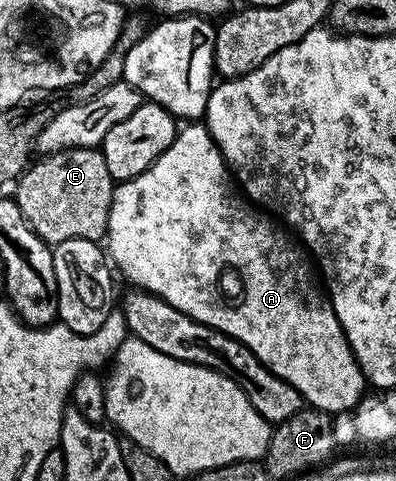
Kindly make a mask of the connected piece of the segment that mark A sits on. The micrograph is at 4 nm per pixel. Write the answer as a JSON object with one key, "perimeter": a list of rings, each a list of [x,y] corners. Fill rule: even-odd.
{"perimeter":[[[185,124],[178,129],[177,139],[173,141],[171,148],[167,148],[167,152],[163,152],[163,156],[159,156],[159,160],[155,160],[155,164],[151,164],[139,176],[129,178],[125,182],[117,182],[114,185],[111,212],[109,213],[109,233],[107,235],[109,250],[107,246],[107,254],[112,265],[116,269],[117,266],[121,269],[121,274],[129,281],[130,287],[159,296],[167,304],[171,304],[171,308],[179,308],[179,312],[191,316],[199,324],[207,324],[235,340],[239,340],[272,374],[295,387],[301,393],[302,399],[312,409],[326,410],[332,415],[341,411],[352,411],[366,393],[367,379],[361,373],[361,366],[335,316],[333,303],[329,301],[326,291],[319,285],[314,263],[311,261],[310,255],[303,252],[302,243],[296,237],[288,238],[284,234],[286,231],[276,221],[268,222],[264,217],[268,218],[239,189],[233,175],[229,172],[228,164],[223,160],[219,148],[215,144],[215,140],[209,135],[209,127],[204,124]]]}

